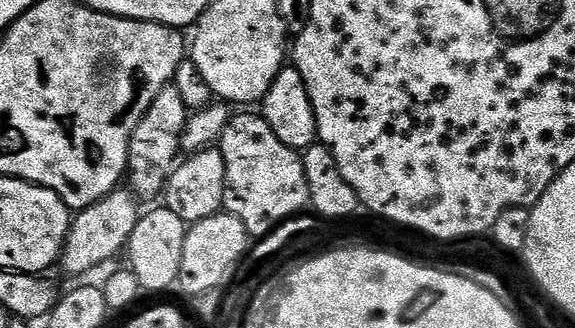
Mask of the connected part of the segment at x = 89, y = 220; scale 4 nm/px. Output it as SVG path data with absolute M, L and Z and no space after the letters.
M113 191L88 209L79 210L75 214L72 228L68 231L68 239L64 242L62 266L68 273L88 273L99 265L107 263L111 257L125 252L128 240L142 216L136 210L137 198L131 192Z

